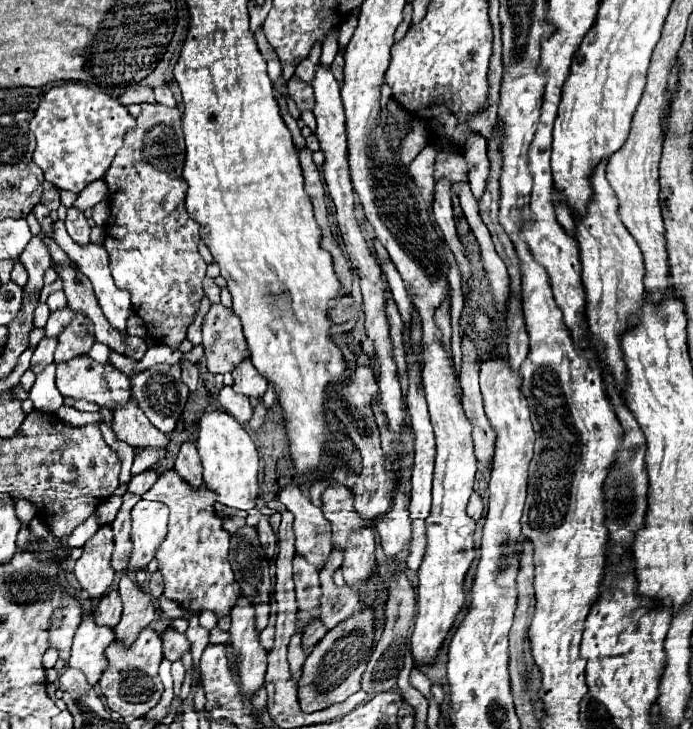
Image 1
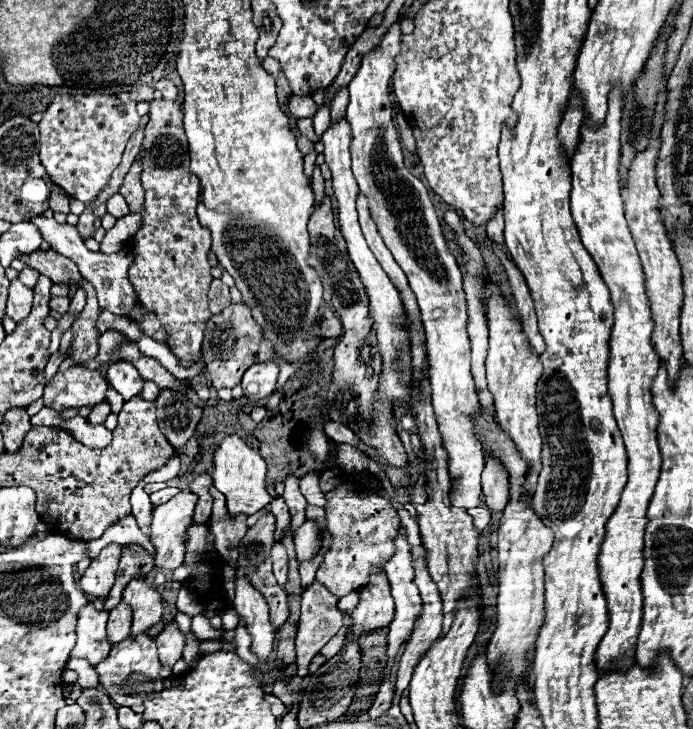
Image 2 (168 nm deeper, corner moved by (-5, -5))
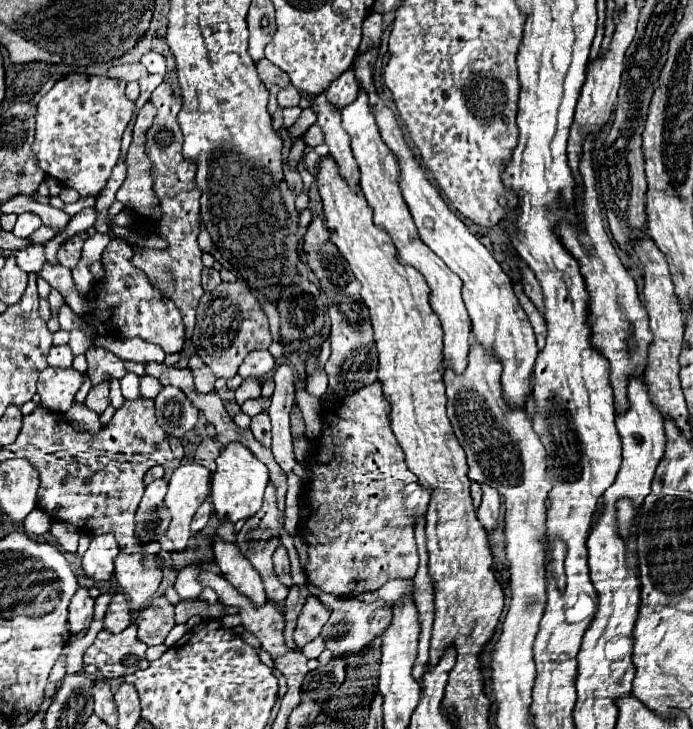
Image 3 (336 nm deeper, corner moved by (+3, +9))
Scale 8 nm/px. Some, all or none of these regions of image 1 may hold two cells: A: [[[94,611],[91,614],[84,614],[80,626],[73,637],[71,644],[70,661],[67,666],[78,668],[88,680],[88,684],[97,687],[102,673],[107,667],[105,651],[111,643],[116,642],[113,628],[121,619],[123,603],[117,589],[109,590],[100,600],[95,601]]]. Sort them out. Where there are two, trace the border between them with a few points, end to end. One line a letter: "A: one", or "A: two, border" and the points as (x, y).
A: two, border (92, 613), (93, 619), (98, 624), (112, 628)

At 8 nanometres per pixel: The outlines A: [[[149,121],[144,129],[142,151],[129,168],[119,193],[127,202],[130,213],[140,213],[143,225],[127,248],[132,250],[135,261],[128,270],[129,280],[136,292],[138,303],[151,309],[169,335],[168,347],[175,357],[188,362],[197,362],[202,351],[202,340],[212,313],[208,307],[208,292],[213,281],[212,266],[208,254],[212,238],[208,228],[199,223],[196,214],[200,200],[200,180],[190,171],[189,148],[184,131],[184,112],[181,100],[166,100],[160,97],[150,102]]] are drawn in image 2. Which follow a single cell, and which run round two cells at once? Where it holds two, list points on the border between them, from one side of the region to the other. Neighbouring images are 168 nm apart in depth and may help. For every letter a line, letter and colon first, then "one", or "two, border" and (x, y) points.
A: two, border (141, 152), (142, 169), (140, 181), (144, 190), (144, 209), (140, 213)

